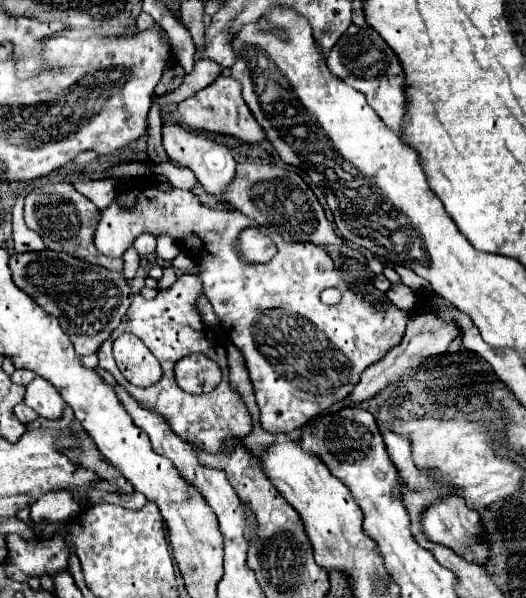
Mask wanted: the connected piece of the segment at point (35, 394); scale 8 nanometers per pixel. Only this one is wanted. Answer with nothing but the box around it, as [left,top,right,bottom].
[25,377,67,419]

